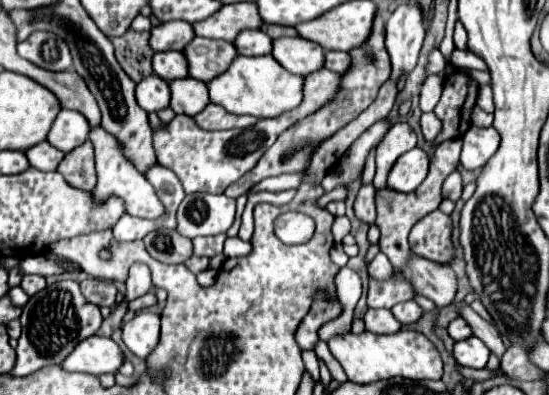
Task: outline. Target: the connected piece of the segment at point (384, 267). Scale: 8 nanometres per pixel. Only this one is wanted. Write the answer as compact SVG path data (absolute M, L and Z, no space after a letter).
M381 252L371 260L371 264L369 264L369 274L371 274L375 280L379 280L379 282L391 280L391 278L395 276L389 258L385 258Z

